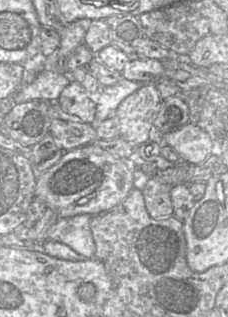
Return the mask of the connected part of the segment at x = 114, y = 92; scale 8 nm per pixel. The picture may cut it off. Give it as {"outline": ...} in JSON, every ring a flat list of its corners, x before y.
{"outline":[[122,79,115,85,102,87,99,94,92,93,91,98,96,102,96,113,91,125,96,129,105,119,114,118,119,104,143,84,134,80]]}

